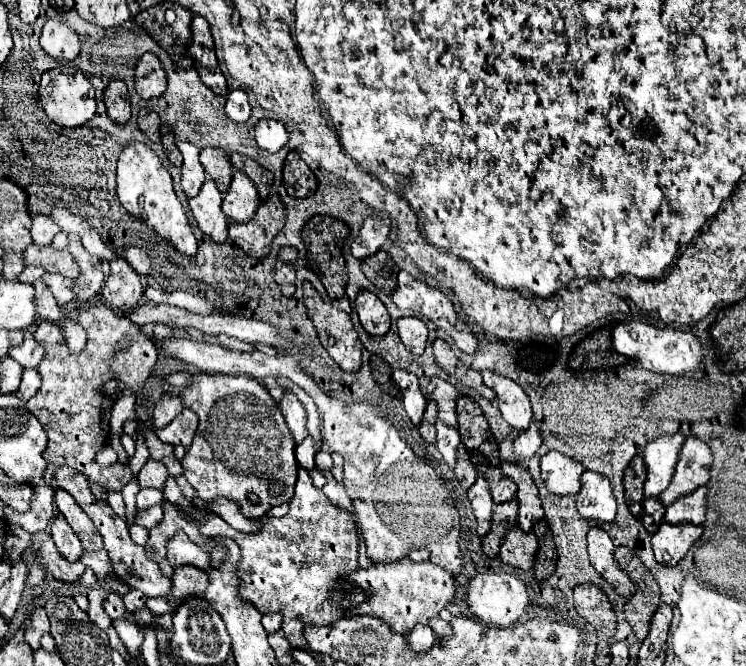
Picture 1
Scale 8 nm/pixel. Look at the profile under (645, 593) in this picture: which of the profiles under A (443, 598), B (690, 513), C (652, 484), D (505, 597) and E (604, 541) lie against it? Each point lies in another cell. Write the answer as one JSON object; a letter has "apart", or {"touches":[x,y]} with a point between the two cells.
{"A":"apart","B":"apart","C":"apart","D":"apart","E":{"touches":[620,565]}}

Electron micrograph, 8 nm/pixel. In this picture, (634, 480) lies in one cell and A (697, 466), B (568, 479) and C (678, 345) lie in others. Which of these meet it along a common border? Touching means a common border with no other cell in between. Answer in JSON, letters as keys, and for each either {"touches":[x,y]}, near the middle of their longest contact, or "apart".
{"A":"apart","B":"apart","C":"apart"}

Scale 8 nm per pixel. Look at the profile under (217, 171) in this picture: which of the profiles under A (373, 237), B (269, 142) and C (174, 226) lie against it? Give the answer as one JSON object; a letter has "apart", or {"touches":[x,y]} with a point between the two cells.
{"A":"apart","B":"apart","C":"apart"}

